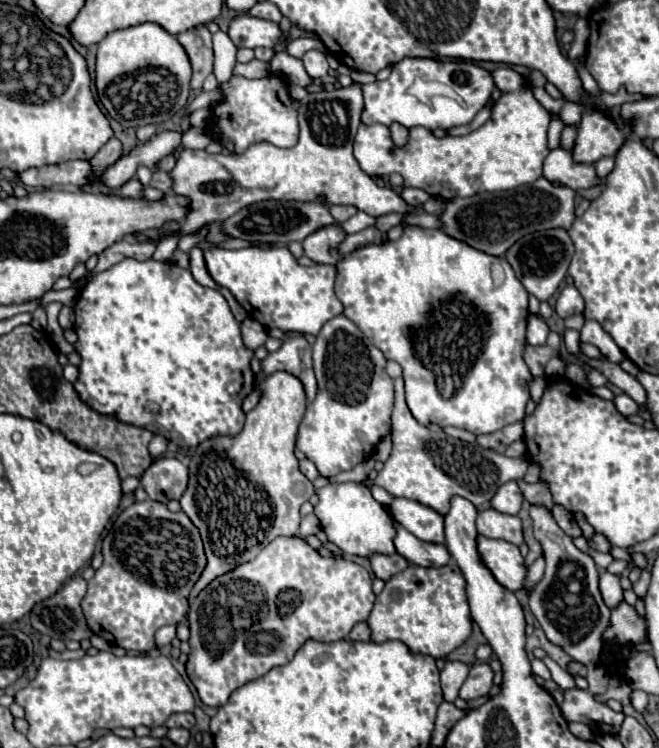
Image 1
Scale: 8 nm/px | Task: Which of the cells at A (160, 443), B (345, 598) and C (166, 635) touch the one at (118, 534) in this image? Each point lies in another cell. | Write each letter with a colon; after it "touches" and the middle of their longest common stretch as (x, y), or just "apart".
A: apart
B: touches (187, 612)
C: touches (159, 629)

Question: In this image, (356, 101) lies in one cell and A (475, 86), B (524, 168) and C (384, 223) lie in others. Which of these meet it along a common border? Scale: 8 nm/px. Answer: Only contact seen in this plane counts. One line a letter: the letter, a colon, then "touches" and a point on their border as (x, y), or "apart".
A: touches (363, 104)
B: touches (356, 158)
C: touches (391, 212)

